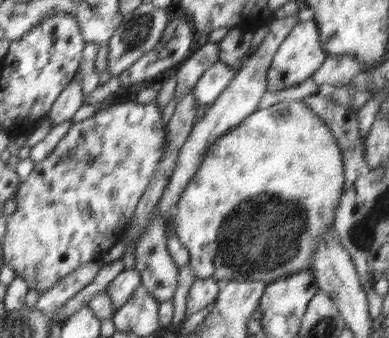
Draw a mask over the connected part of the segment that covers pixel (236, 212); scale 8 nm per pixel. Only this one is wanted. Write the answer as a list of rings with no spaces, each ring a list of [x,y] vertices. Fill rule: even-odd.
[[[301,99],[290,102],[279,102],[265,109],[257,109],[254,114],[243,119],[226,135],[220,137],[204,154],[203,162],[196,170],[194,177],[188,182],[176,202],[173,213],[173,226],[180,243],[189,251],[189,264],[197,279],[214,278],[230,279],[230,281],[264,281],[271,282],[284,279],[302,269],[311,269],[315,243],[326,234],[334,232],[333,219],[344,187],[344,164],[342,150],[327,128],[327,123],[320,119]]]

